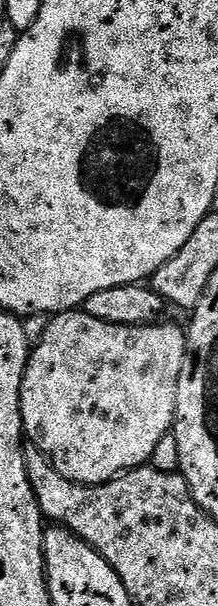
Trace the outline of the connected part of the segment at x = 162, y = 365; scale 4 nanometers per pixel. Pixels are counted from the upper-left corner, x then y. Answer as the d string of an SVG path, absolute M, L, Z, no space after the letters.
M82 309L68 310L54 315L49 328L45 328L45 336L41 341L34 343L31 359L27 362L27 371L21 384L23 429L26 437L47 455L48 460L57 468L57 472L61 472L61 476L86 486L100 486L103 482L111 482L120 474L126 474L128 470L138 470L139 467L148 465L153 456L153 448L157 448L157 443L172 433L179 381L187 359L187 335L182 325L179 327L177 323L167 321L156 320L145 326L122 326L97 320L93 316L84 314Z

